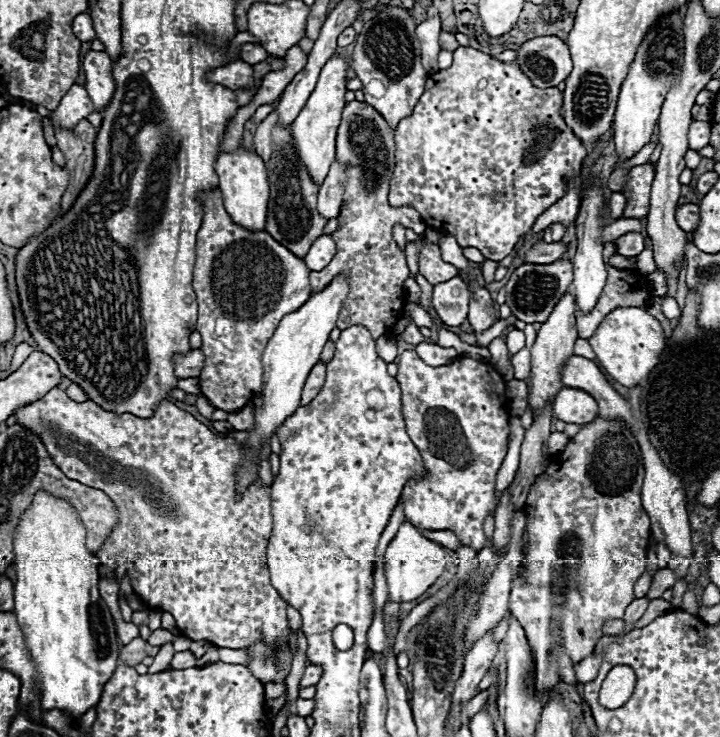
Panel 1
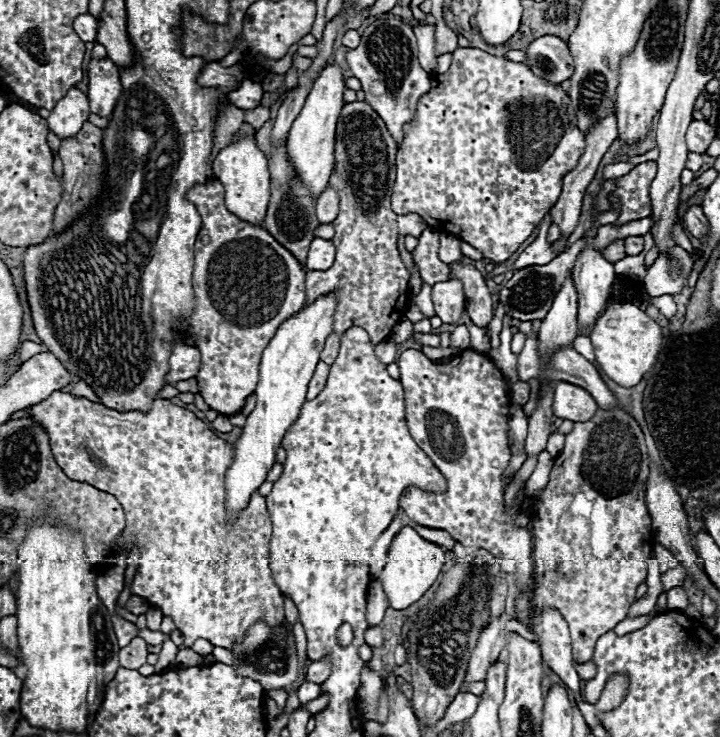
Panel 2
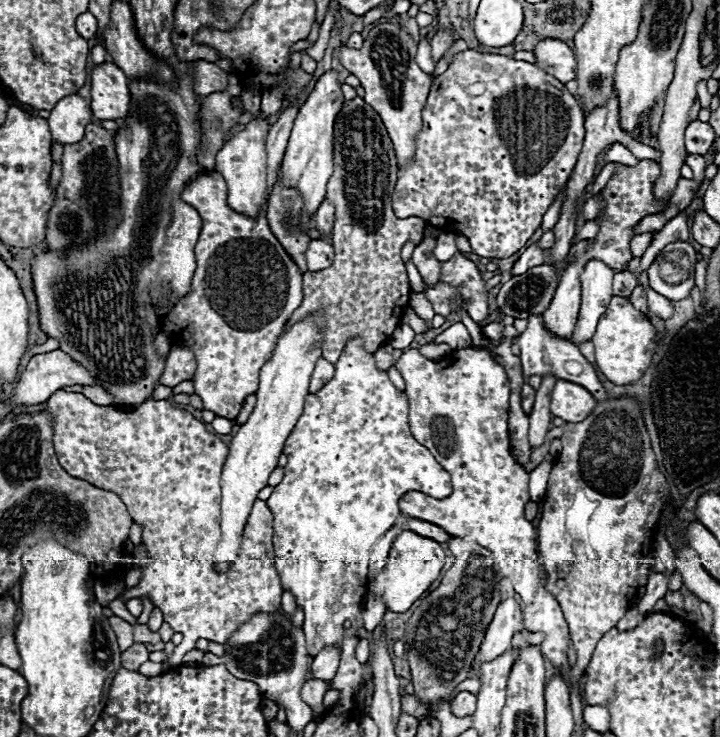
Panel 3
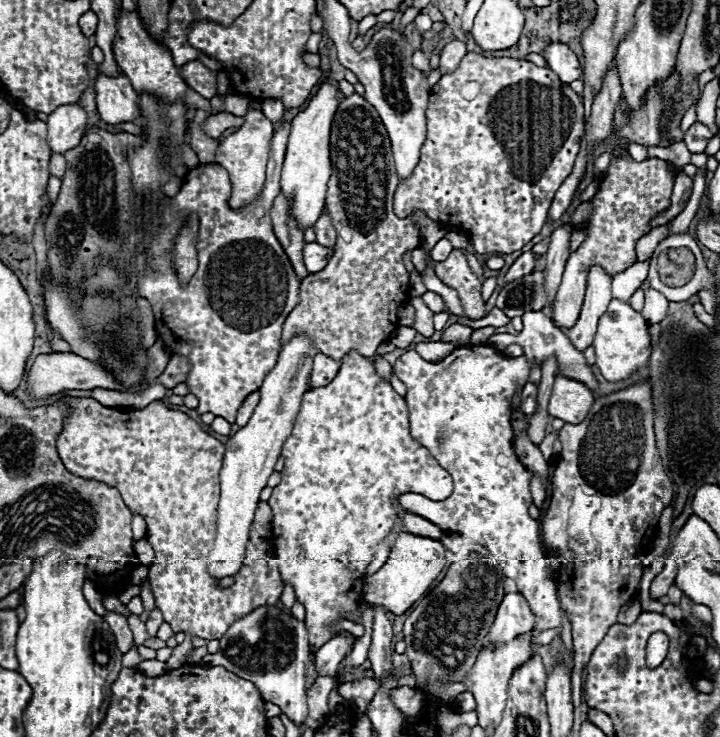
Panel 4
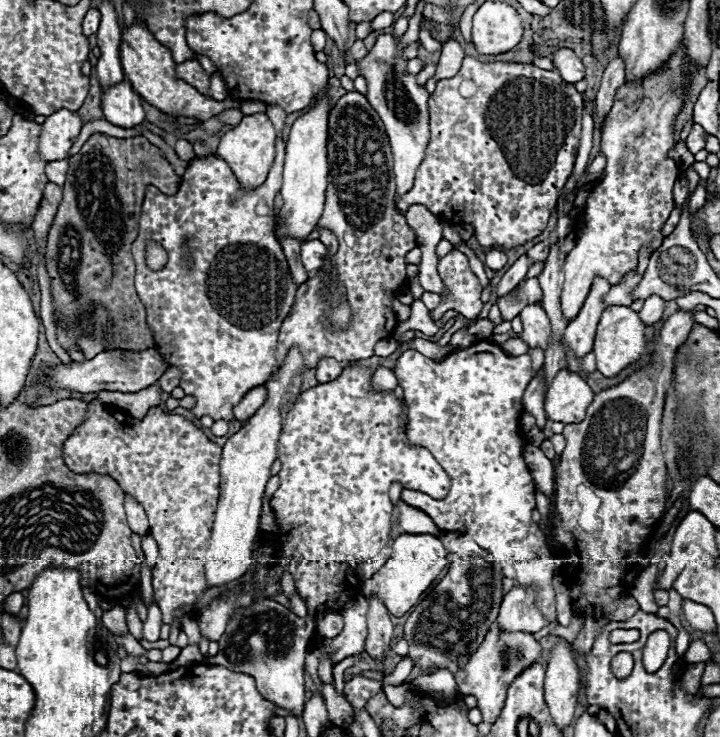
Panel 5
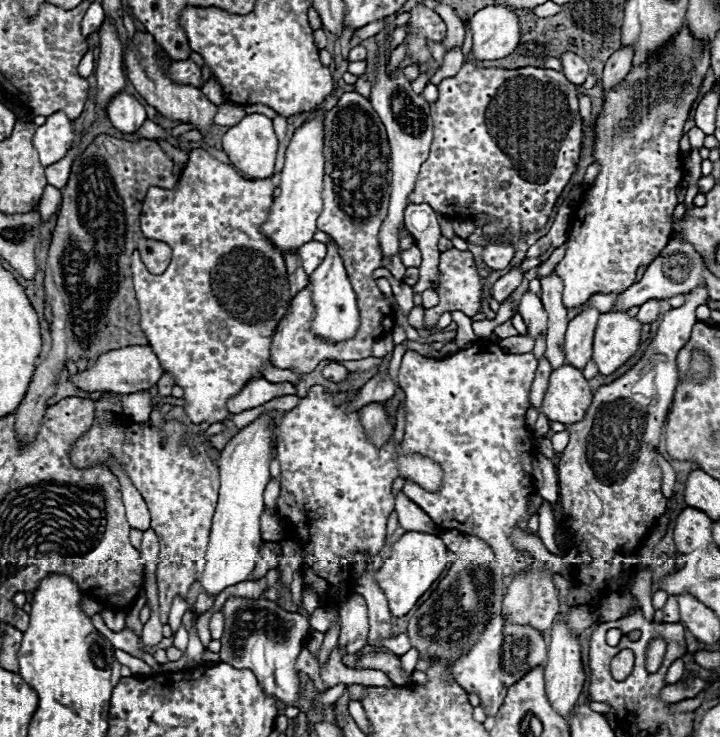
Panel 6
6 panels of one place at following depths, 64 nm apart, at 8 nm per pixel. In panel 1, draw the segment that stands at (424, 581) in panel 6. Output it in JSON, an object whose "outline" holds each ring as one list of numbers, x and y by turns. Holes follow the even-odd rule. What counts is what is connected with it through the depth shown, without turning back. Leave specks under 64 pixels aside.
{"outline":[[404,522,400,526,400,530,396,532,394,540,388,544,386,554,384,554,384,574,388,580,390,600,392,602,410,602,410,600,422,596,436,582,436,578,444,572,444,568,446,568,446,554,442,550,442,546,428,540,410,522]]}

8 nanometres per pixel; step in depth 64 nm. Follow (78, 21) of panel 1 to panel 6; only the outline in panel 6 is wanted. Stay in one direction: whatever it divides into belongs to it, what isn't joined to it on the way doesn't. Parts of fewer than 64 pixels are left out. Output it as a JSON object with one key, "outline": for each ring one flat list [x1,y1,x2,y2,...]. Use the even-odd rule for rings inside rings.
{"outline":[[92,2,92,6,88,8,84,20,82,20,82,34,88,36,92,32,96,32,100,26,102,26,102,20,104,20,104,10,98,2]]}

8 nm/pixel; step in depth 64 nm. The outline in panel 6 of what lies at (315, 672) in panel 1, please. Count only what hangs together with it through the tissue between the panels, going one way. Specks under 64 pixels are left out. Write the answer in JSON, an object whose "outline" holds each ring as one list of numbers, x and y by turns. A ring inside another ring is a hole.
{"outline":[[352,594,350,600,340,608,340,638,338,648,340,654,356,654,366,646,368,638,368,616,366,616,366,600,360,594]]}

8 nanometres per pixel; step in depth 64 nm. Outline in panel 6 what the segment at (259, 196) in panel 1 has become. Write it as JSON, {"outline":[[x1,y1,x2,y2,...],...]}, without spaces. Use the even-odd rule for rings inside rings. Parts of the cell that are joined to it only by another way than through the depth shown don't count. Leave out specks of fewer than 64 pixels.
{"outline":[[246,114,236,126,232,126,222,138,222,150,228,154,230,162,248,180,264,180,274,172,274,160,278,150,278,140,272,130,272,120,264,114]]}

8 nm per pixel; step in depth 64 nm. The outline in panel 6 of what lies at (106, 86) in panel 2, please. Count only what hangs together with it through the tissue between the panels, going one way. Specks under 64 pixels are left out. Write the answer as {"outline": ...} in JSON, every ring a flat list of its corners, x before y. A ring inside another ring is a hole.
{"outline":[[122,90,110,98,110,102,106,106,106,114,108,114,112,126,124,134,136,132,146,120,144,106,134,96,130,96,126,90]]}

